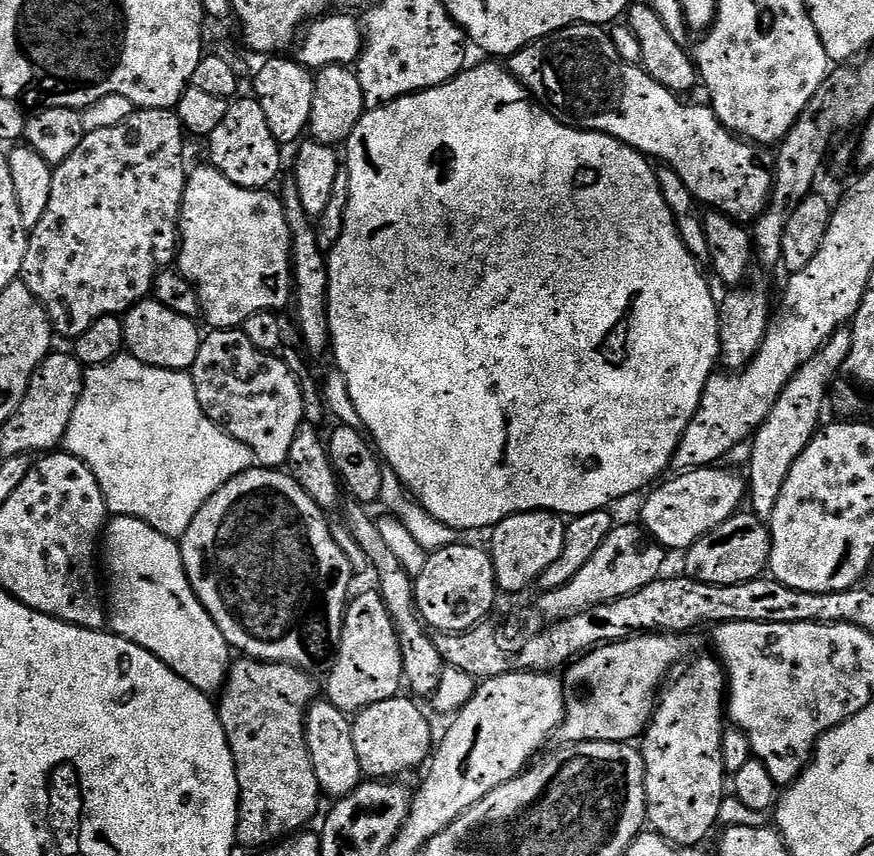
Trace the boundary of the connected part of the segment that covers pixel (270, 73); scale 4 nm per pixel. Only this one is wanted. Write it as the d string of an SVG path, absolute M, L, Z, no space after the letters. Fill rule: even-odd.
M284 58L265 59L268 61L261 66L260 73L256 76L254 99L260 103L263 112L266 113L270 134L274 134L274 138L281 146L288 146L292 143L295 145L309 131L316 93L316 77L300 63L299 59L280 59Z

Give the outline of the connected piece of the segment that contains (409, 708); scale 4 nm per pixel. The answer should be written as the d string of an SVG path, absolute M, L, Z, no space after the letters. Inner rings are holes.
M406 696L386 699L384 702L375 703L363 711L355 713L352 720L352 733L354 734L354 750L358 750L358 762L363 768L364 776L372 780L388 780L398 778L400 774L418 767L423 761L429 759L434 748L432 734L434 726L425 714Z

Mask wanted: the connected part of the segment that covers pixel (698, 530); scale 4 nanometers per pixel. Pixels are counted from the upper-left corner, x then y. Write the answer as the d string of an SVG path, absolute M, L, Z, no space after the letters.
M709 466L681 471L676 474L680 476L674 477L673 480L665 479L663 483L653 487L647 493L647 496L649 495L648 501L645 502L639 519L642 521L643 527L647 528L648 533L651 534L652 539L659 542L664 549L681 548L681 550L687 550L693 548L702 537L708 536L715 528L722 526L722 522L726 522L731 516L737 515L741 511L742 505L740 503L743 500L745 503L746 500L745 477L743 480L738 473L727 472L726 469L720 467L724 466Z

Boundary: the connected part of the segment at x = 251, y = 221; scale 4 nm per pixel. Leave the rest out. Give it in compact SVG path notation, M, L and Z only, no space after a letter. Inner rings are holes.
M204 162L201 168L192 168L188 173L188 185L184 191L184 206L180 211L180 246L178 249L178 270L183 276L196 287L196 293L200 299L200 310L203 319L212 323L213 329L222 328L240 328L254 314L259 312L276 312L280 308L289 307L290 301L294 296L294 277L292 275L292 235L290 234L290 226L286 222L286 214L284 213L284 201L279 195L271 196L273 193L268 190L258 188L243 188L234 182L230 182L230 178L226 178L226 174L222 174L219 170L212 167L211 163Z

